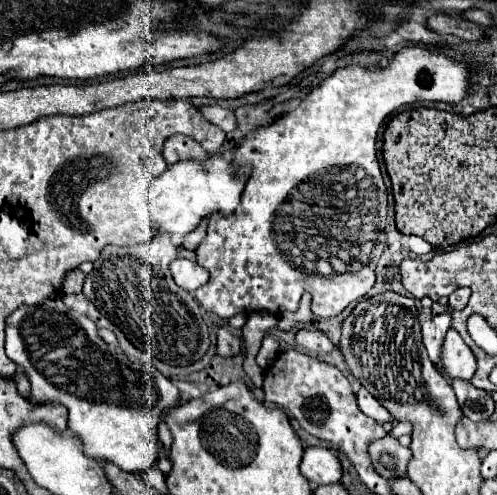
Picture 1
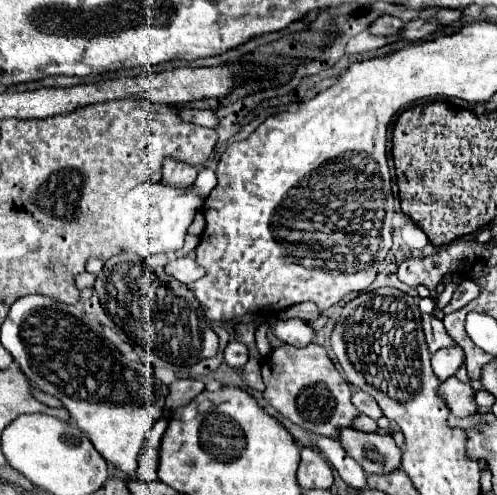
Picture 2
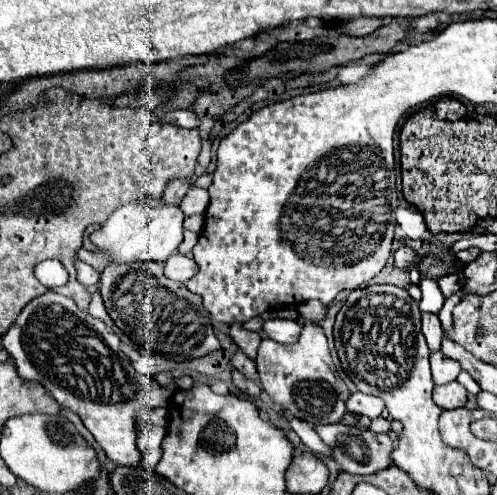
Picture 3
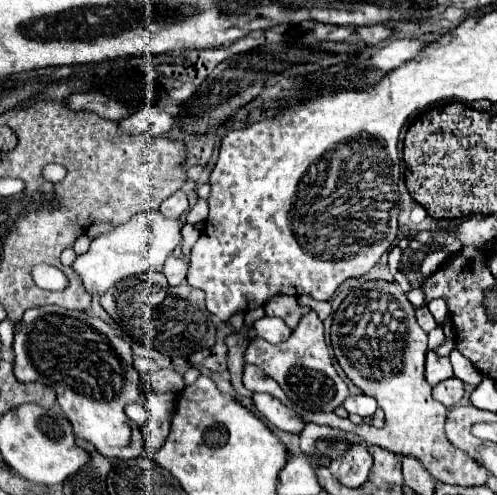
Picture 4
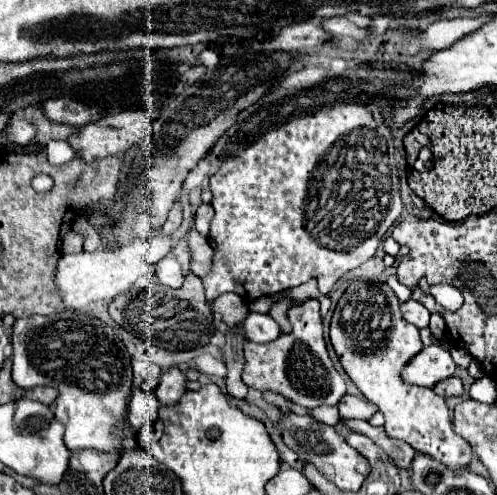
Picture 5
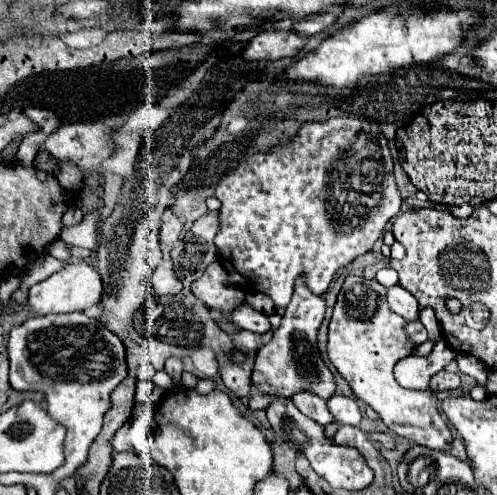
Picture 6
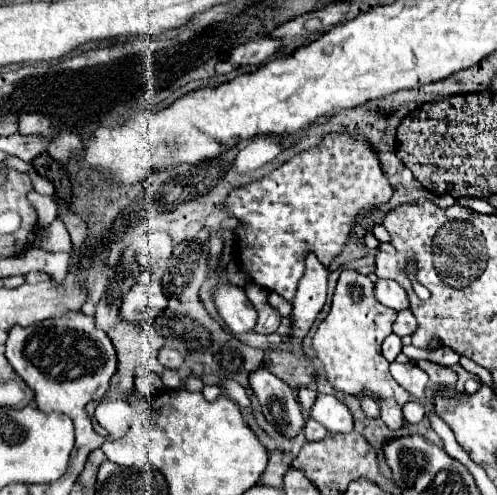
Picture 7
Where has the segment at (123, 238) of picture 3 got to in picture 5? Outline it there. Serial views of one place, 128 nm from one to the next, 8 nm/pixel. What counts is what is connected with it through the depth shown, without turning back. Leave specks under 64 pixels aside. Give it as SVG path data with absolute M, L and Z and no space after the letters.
M156 234L150 240L134 240L120 250L96 250L92 254L78 252L78 254L62 254L58 268L56 268L56 290L64 302L66 310L82 312L92 302L104 300L112 302L118 294L130 290L130 286L144 276L156 274L156 264L170 252L172 242L168 236Z

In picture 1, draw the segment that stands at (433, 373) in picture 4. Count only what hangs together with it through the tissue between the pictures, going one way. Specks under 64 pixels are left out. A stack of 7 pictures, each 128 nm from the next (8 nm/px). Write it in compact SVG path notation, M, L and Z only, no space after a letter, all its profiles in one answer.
M456 330L446 334L440 350L440 370L446 378L470 380L476 370L476 358Z

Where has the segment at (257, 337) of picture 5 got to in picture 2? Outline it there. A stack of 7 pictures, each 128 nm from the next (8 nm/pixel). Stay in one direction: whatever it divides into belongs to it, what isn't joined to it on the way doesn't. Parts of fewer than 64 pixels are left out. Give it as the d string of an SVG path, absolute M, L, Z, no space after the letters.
M298 318L278 320L272 326L272 332L276 338L280 338L282 342L288 342L292 346L304 346L304 344L310 344L314 340L312 326L304 320L298 320Z

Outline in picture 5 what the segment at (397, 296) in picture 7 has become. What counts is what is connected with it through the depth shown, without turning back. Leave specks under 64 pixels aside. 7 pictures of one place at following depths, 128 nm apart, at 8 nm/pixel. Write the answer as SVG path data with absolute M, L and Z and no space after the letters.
M406 300L400 304L400 312L404 316L406 322L414 324L416 328L426 328L428 326L428 318L430 318L430 312L416 300Z

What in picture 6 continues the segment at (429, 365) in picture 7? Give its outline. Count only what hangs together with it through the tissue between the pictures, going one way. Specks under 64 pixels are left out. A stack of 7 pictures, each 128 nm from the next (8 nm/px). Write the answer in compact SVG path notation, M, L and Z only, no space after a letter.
M442 370L442 372L432 376L430 388L432 390L456 390L456 388L460 388L460 376L454 372Z

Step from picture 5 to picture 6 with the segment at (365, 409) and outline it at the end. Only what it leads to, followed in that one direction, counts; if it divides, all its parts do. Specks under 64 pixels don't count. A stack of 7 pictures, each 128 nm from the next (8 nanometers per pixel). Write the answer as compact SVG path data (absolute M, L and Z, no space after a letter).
M334 394L332 398L326 400L326 406L338 424L348 424L348 426L360 424L360 408L356 400Z

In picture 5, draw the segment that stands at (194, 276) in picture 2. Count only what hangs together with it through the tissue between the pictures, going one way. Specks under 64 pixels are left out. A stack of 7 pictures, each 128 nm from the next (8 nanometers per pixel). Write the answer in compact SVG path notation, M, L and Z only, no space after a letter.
M166 256L158 262L158 282L164 284L164 286L172 286L172 288L180 288L182 282L184 282L184 272L182 272L182 266L176 258L172 256Z

